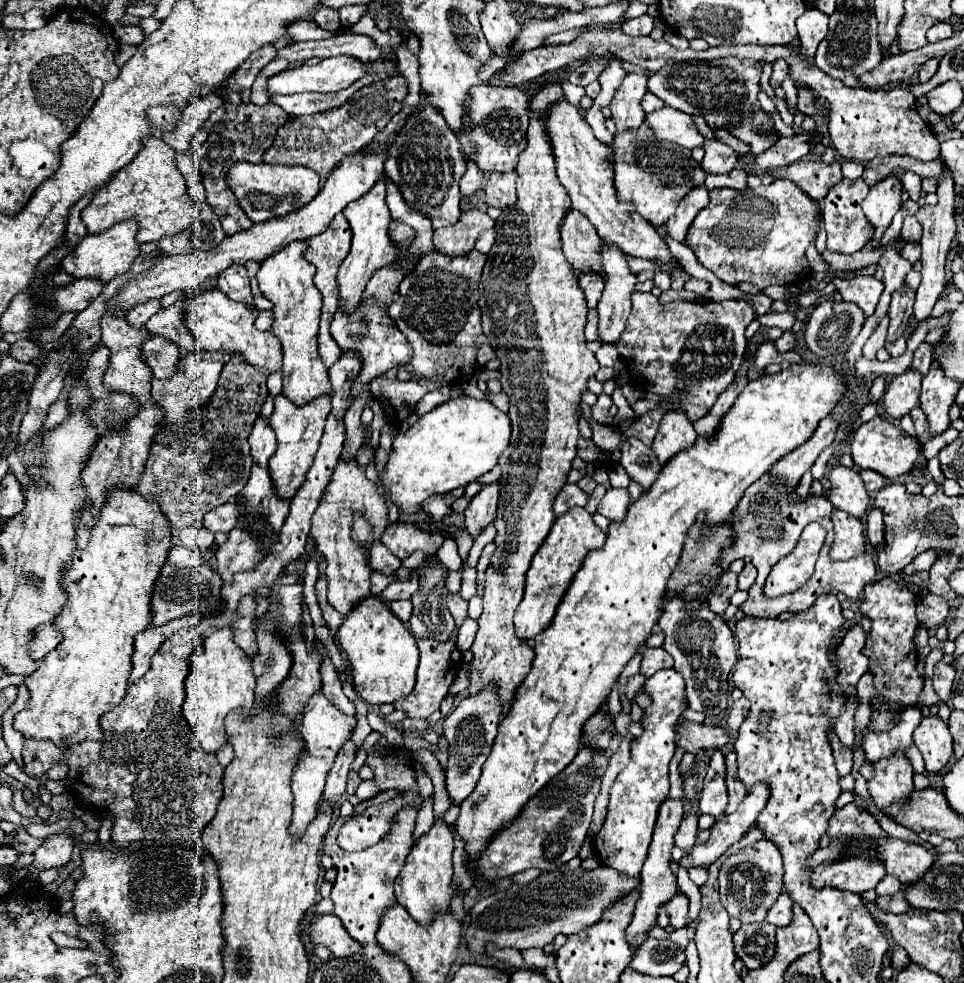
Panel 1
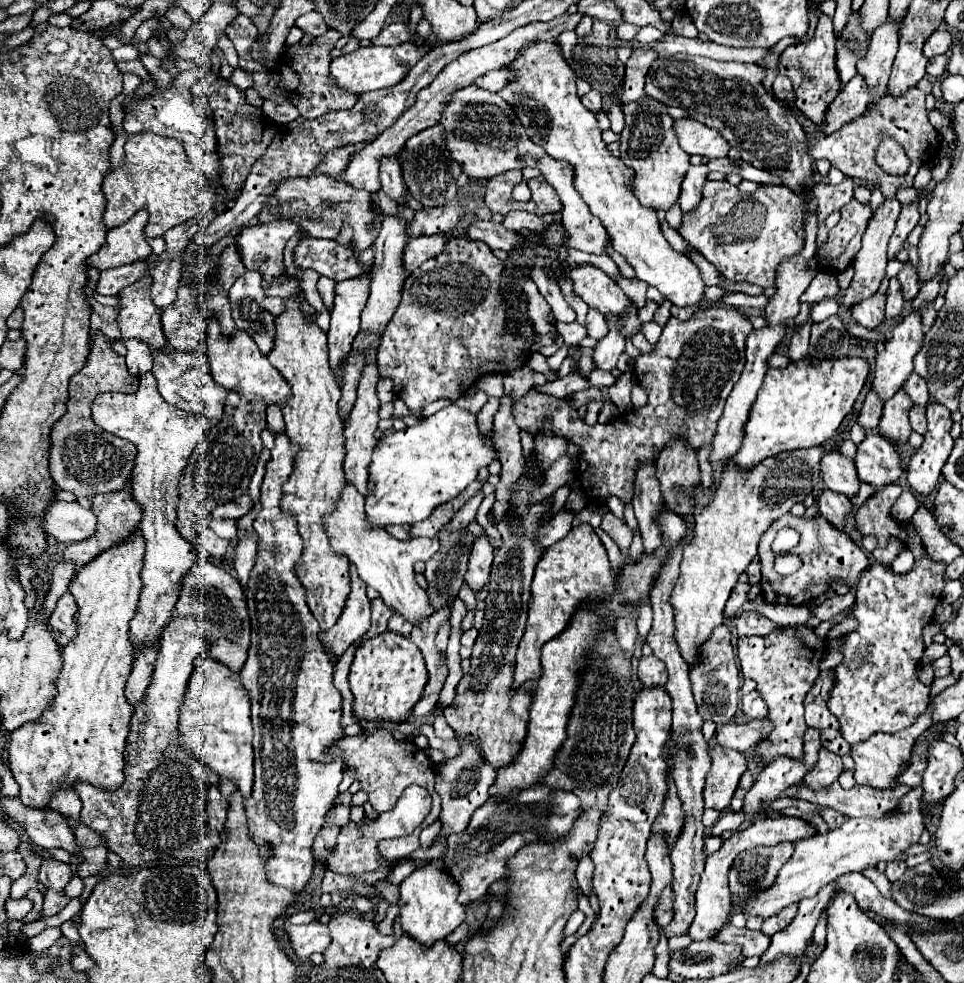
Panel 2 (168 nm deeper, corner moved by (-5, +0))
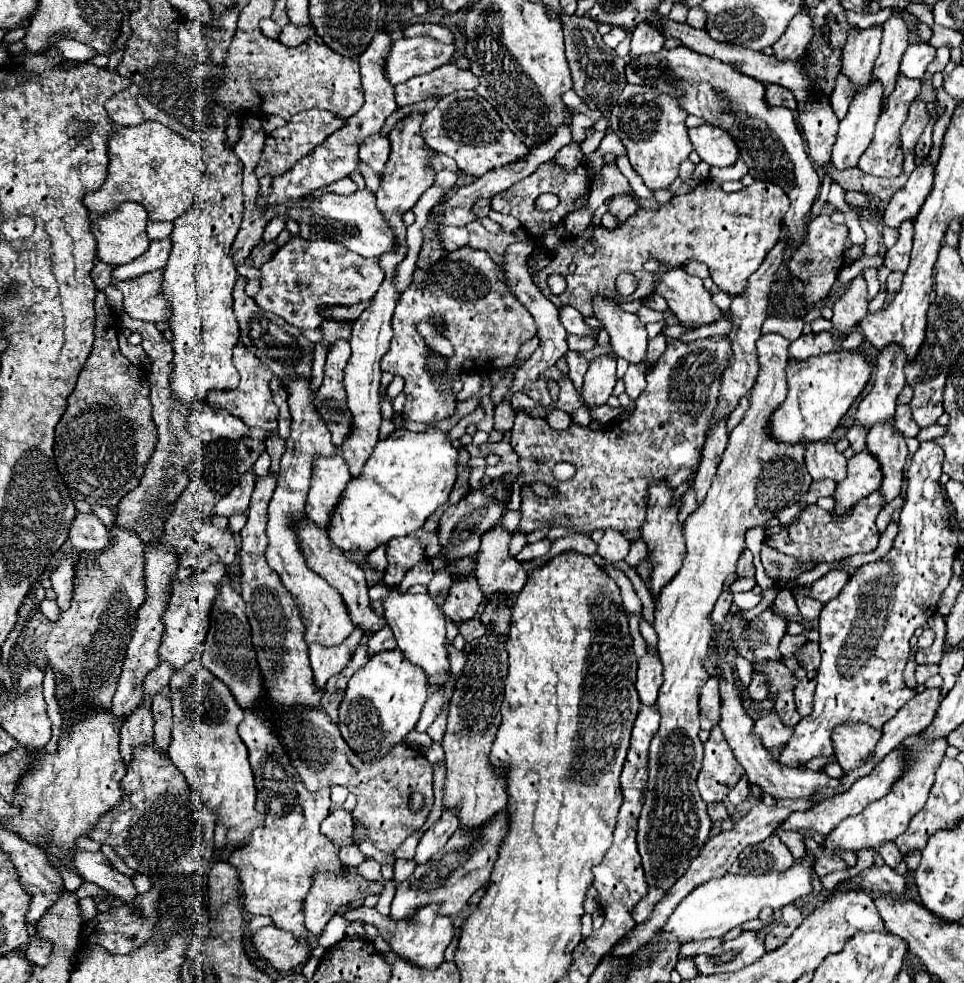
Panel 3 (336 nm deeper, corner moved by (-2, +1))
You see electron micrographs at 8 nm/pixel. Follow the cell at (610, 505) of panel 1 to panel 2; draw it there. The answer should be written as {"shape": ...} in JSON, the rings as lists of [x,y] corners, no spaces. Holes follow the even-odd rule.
{"shape":[[[609,511],[609,513],[603,515],[601,527],[615,539],[615,543],[619,545],[621,551],[627,551],[627,549],[629,549],[631,539],[633,539],[633,531],[631,531],[631,527],[627,525],[625,519],[619,519],[619,517],[615,517],[615,515]]]}

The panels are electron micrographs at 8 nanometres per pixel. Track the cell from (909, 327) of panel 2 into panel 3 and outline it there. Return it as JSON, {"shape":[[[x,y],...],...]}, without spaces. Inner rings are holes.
{"shape":[[[890,344],[886,350],[878,354],[874,388],[866,398],[862,398],[856,412],[858,426],[872,428],[874,424],[884,424],[890,418],[894,418],[896,398],[906,386],[904,366],[906,354],[896,344]]]}

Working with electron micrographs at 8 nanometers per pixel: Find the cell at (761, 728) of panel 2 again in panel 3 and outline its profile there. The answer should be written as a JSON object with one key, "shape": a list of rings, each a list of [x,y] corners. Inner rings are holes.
{"shape":[[[770,712],[766,716],[762,716],[760,720],[756,720],[754,726],[756,734],[762,738],[762,744],[772,750],[772,748],[780,748],[786,744],[786,740],[790,740],[794,728],[786,728],[780,720],[780,716],[776,712]]]}

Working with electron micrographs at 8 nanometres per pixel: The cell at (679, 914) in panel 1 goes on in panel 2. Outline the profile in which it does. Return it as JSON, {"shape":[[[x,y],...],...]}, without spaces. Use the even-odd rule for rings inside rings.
{"shape":[[[667,887],[661,893],[659,905],[655,909],[655,921],[659,923],[659,927],[665,927],[665,925],[669,925],[671,919],[673,919],[673,889]]]}

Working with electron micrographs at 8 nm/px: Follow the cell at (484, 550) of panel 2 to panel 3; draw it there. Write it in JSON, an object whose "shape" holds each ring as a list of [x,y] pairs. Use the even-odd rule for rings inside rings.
{"shape":[[[468,576],[464,580],[454,580],[450,588],[450,596],[442,604],[442,612],[454,624],[462,624],[472,620],[478,614],[482,602],[482,590],[476,582],[476,576]]]}

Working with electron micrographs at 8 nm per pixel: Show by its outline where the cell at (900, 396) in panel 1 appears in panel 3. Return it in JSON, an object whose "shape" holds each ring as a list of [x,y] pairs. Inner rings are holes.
{"shape":[[[890,420],[882,426],[870,428],[868,438],[866,438],[866,450],[872,456],[876,456],[882,468],[880,492],[882,492],[884,506],[886,506],[902,492],[904,466],[906,466],[906,456],[908,456],[906,440],[902,438],[902,434],[894,432],[892,420]]]}

